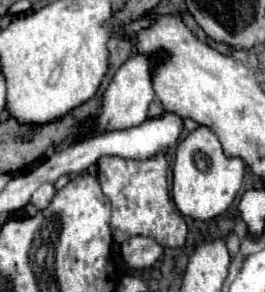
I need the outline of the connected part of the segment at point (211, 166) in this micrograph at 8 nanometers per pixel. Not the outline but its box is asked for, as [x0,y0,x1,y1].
[173,125,245,219]

